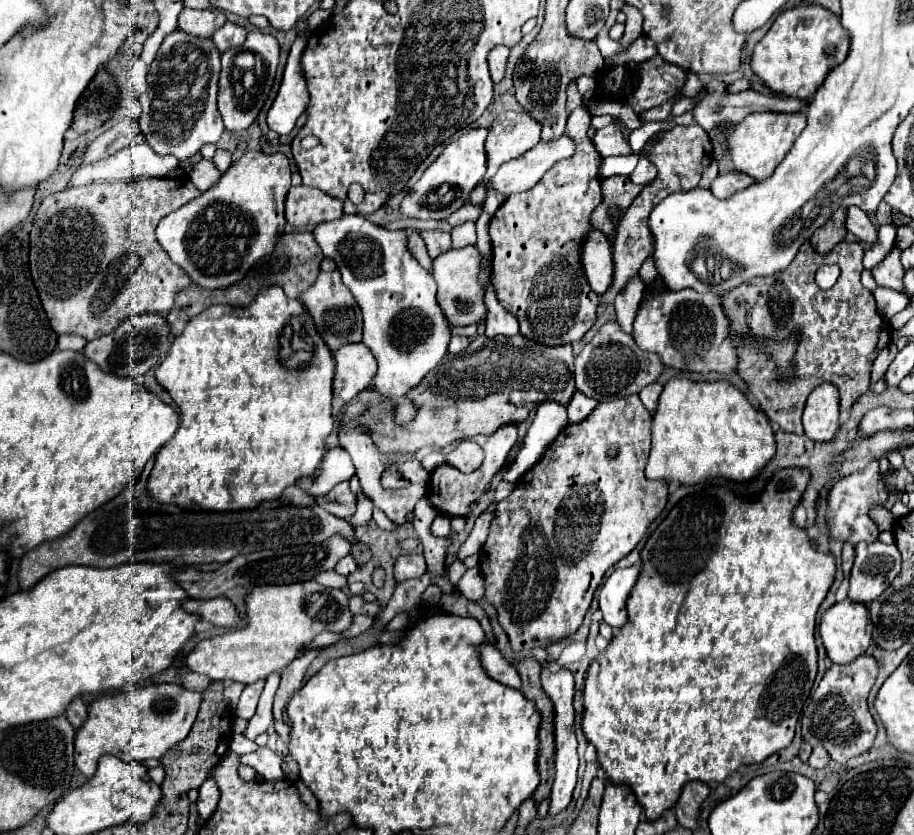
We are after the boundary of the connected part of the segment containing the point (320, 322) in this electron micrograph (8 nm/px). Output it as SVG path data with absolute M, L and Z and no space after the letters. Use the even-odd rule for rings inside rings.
M320 272L316 278L316 284L306 290L300 300L304 302L304 306L308 308L308 312L314 316L316 320L316 328L320 332L320 336L324 338L324 342L328 344L328 348L334 352L338 350L342 344L348 342L360 342L362 340L362 314L360 308L356 306L356 300L352 298L352 292L342 284L340 272Z

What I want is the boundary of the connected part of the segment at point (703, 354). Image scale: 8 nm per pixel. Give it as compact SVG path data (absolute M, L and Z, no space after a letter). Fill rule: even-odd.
M684 288L680 292L664 292L654 298L644 298L640 302L640 310L636 312L634 328L632 328L632 338L642 350L654 352L662 358L662 362L670 368L688 368L694 372L734 372L738 364L738 356L734 350L734 338L728 332L728 318L722 312L720 306L720 296L718 294L700 294L690 288Z

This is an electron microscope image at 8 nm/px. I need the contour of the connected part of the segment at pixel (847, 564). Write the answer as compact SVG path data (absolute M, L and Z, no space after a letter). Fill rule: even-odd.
M848 542L842 548L842 570L844 576L850 576L850 568L854 564L854 546L848 546Z

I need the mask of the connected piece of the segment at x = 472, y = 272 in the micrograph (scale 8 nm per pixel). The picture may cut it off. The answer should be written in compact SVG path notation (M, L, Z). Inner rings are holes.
M464 246L458 250L448 250L434 258L434 280L438 284L438 304L444 310L448 322L452 326L468 326L480 324L486 320L486 304L484 304L484 288L480 286L478 274L482 266L482 254L476 246Z

